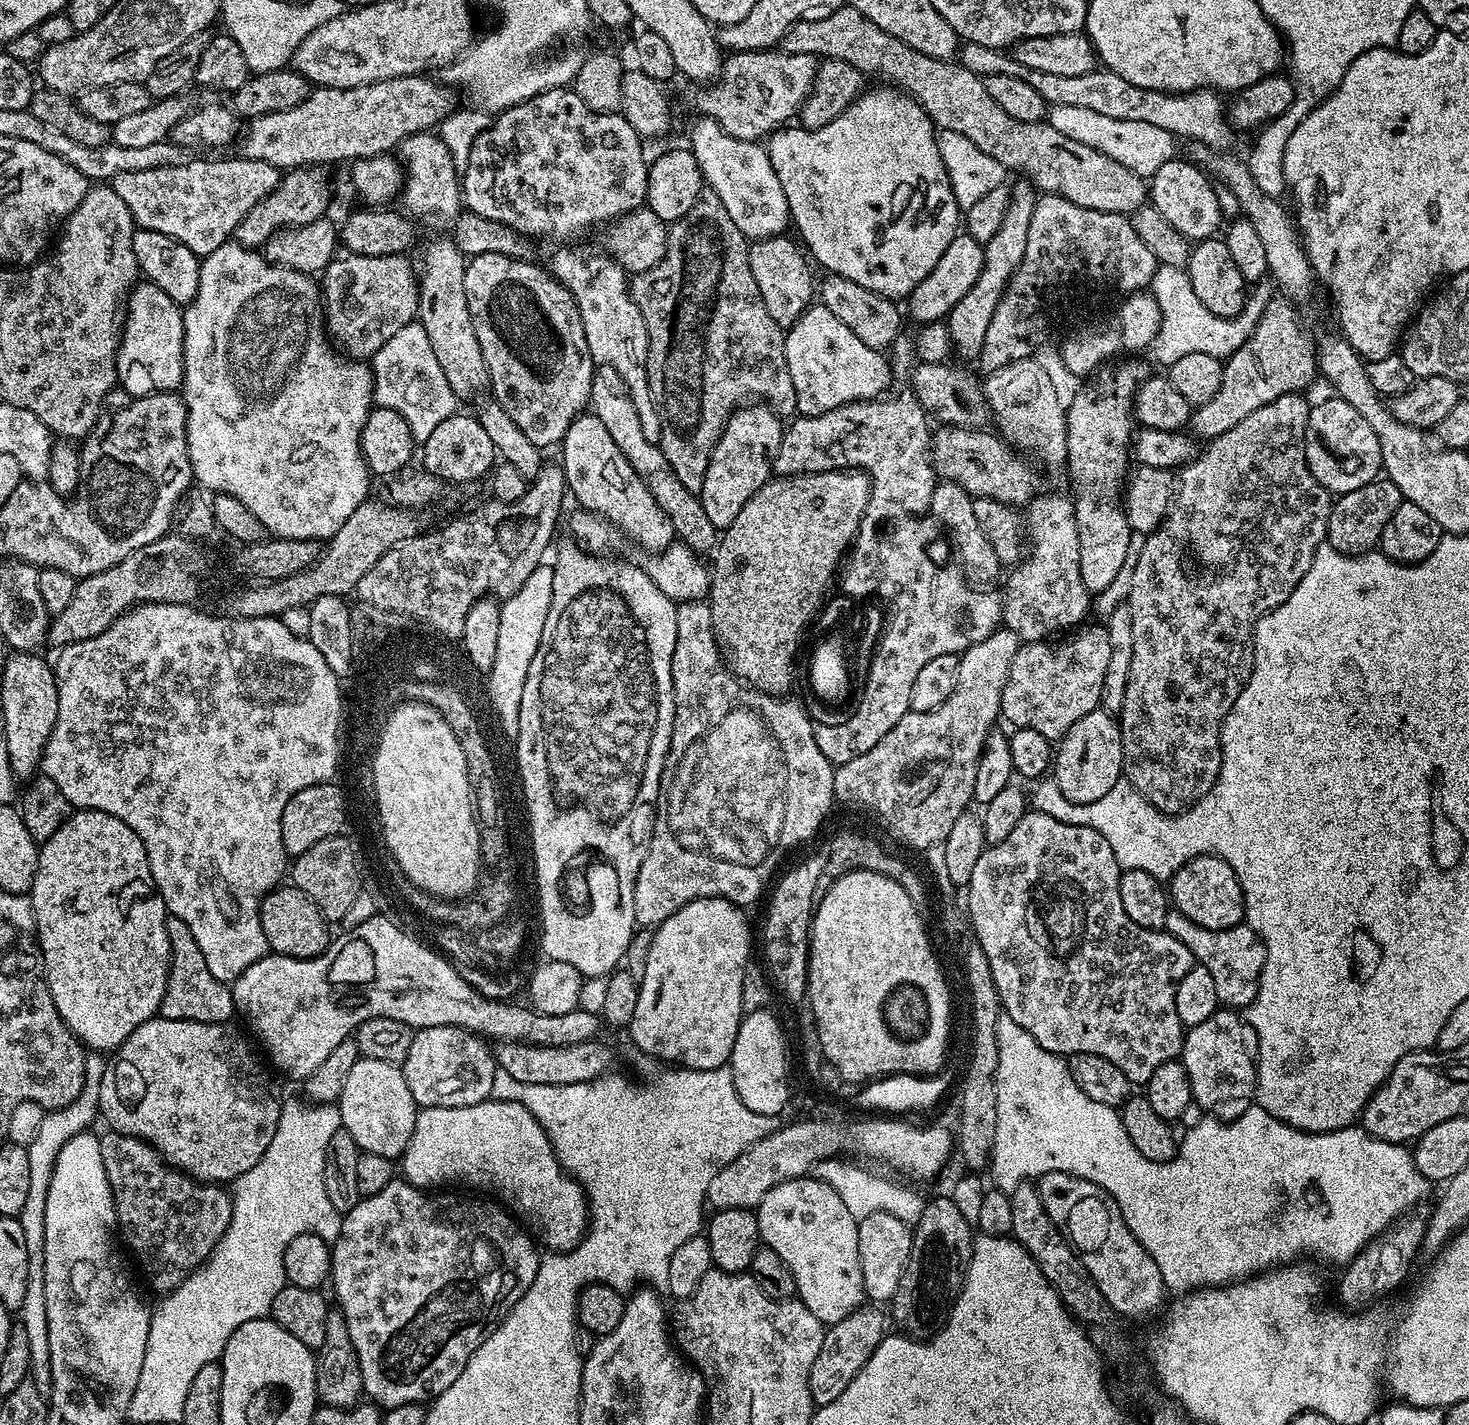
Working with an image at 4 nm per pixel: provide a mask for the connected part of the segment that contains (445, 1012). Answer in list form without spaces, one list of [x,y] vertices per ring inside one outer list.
[[[383,914],[366,918],[358,929],[358,936],[360,940],[348,940],[337,948],[329,946],[320,955],[308,960],[266,954],[231,981],[235,1011],[248,1019],[249,1026],[256,1031],[255,1039],[264,1043],[270,1064],[272,1059],[271,1067],[285,1072],[292,1080],[307,1080],[318,1066],[322,1066],[322,1062],[326,1062],[338,1042],[349,1039],[357,1026],[370,1018],[398,1018],[398,1022],[406,1022],[413,1030],[434,1026],[467,1028],[469,1032],[492,1042],[524,1040],[534,1046],[574,1046],[597,1039],[597,1017],[580,1007],[570,1014],[542,1014],[523,1003],[511,1004],[514,1002],[508,998],[491,1000],[491,995],[479,993],[463,979],[461,969],[451,959],[435,956],[426,945],[419,944],[410,933],[403,932]]]

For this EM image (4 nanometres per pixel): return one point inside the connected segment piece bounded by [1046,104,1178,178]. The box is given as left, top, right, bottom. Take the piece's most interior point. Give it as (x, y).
(1142, 148)

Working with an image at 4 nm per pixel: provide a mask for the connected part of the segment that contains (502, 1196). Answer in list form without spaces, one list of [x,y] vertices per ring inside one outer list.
[[[489,1098],[481,1104],[461,1108],[420,1108],[402,1163],[403,1179],[416,1188],[436,1190],[439,1184],[473,1184],[476,1188],[489,1188],[497,1201],[503,1202],[513,1213],[520,1212],[523,1227],[541,1245],[544,1243],[545,1249],[553,1252],[569,1252],[575,1248],[587,1229],[588,1199],[584,1197],[584,1189],[564,1171],[564,1165],[556,1161],[544,1127],[518,1102]]]

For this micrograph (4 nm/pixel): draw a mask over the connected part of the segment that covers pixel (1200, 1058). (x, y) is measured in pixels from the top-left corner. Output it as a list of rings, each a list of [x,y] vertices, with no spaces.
[[[1217,1010],[1203,1023],[1195,1025],[1185,1035],[1182,1063],[1192,1083],[1192,1099],[1201,1109],[1209,1108],[1211,1115],[1217,1120],[1233,1122],[1247,1108],[1253,1107],[1257,1085],[1257,1038],[1256,1032],[1243,1019],[1240,1020],[1235,1011]]]

